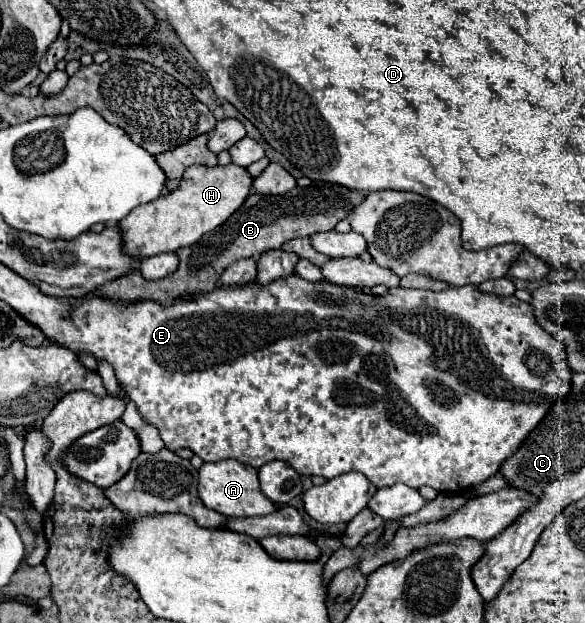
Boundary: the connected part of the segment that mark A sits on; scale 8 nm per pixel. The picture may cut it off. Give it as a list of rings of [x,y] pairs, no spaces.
[[[236,459],[204,463],[200,467],[198,495],[208,509],[214,509],[228,517],[262,517],[262,515],[270,515],[270,513],[278,511],[278,505],[268,501],[268,497],[264,497],[264,493],[260,493],[258,471]]]

